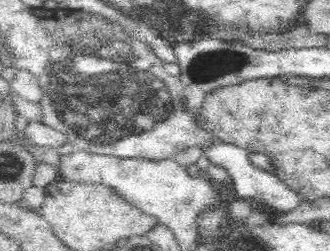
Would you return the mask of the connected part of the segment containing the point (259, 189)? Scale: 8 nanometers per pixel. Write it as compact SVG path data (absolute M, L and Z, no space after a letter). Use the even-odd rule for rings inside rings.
M220 143L214 149L205 151L211 163L221 164L227 168L229 173L228 182L235 189L235 194L238 198L254 198L257 202L266 204L274 211L274 214L287 214L296 209L296 206L301 202L299 193L296 193L287 183L284 183L276 173L270 173L264 169L252 165L248 159L248 151L240 149L236 145L228 143Z

